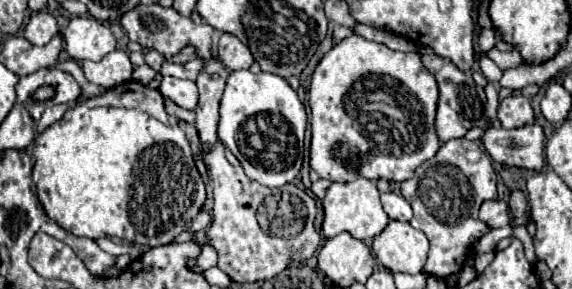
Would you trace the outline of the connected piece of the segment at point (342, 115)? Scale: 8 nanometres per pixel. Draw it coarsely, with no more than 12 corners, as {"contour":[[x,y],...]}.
{"contour":[[350,35],[308,89],[310,167],[402,183],[440,147],[418,53]]}

